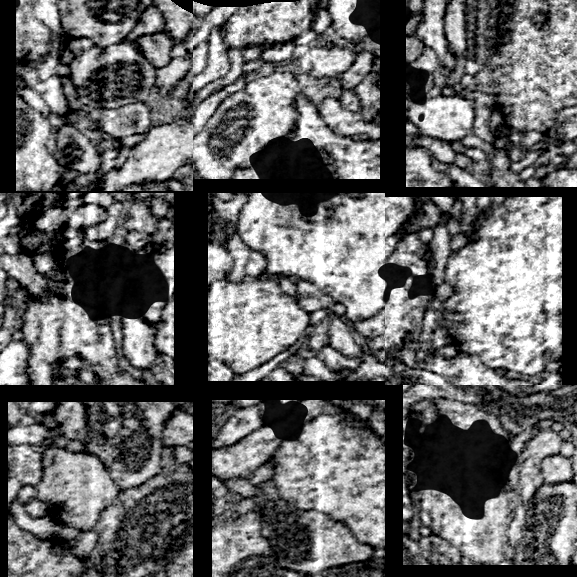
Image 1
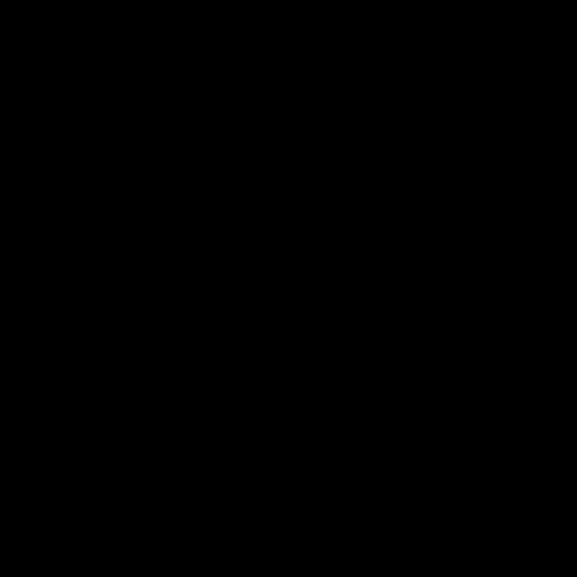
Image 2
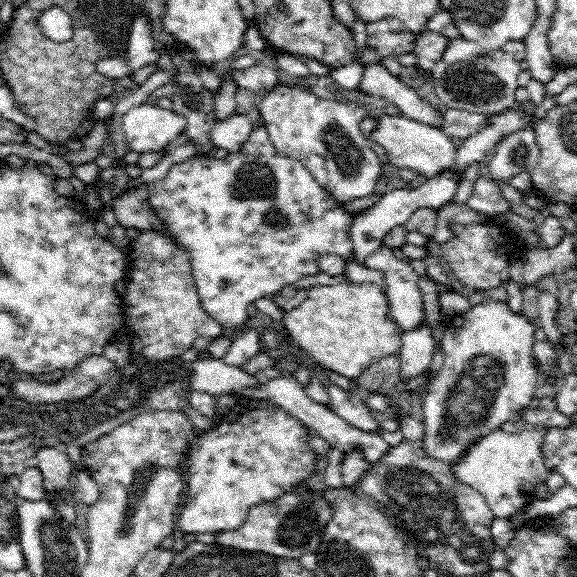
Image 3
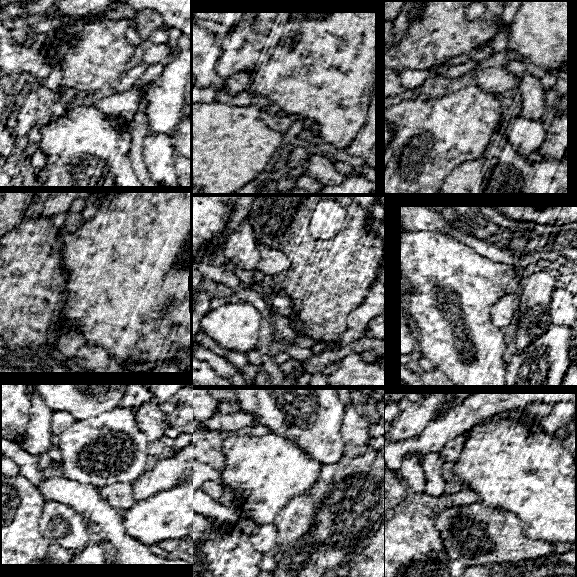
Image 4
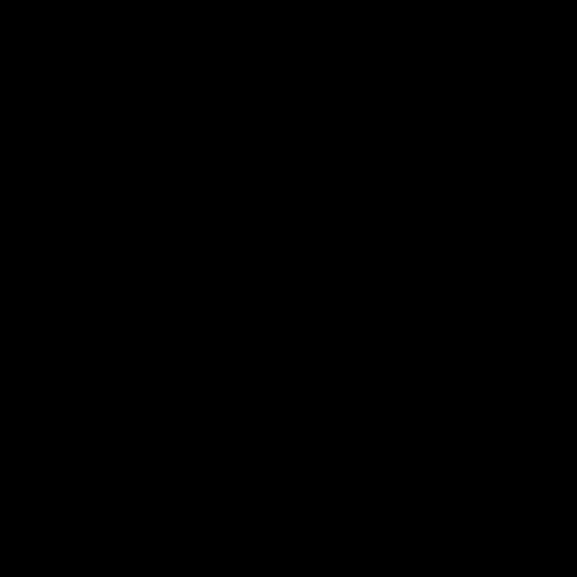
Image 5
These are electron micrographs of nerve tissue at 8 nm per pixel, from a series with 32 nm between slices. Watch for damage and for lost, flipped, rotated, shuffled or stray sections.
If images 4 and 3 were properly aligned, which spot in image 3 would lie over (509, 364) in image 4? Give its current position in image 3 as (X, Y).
(83, 542)

